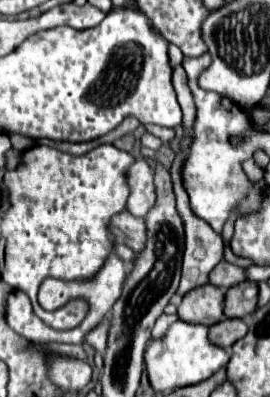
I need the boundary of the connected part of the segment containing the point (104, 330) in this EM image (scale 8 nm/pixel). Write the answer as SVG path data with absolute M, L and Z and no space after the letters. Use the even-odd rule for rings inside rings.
M108 318L86 336L86 342L90 342L98 352L104 352L106 338L108 338Z

